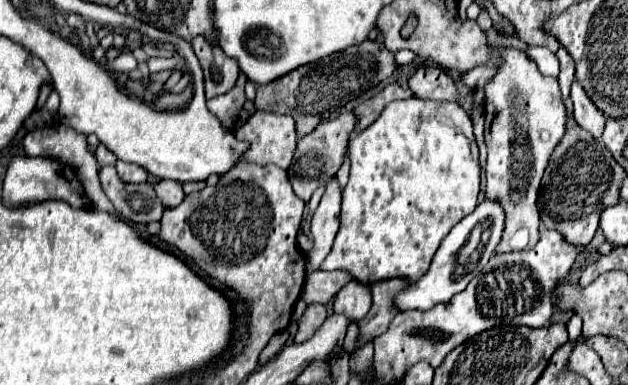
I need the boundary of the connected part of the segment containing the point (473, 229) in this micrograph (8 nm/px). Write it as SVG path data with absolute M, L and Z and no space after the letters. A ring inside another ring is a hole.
M484 195L480 199L480 203L476 205L476 209L468 217L464 217L460 223L456 223L452 233L448 233L448 237L440 243L440 249L438 249L428 273L422 279L418 279L416 283L412 283L408 289L404 289L394 299L396 307L400 311L406 311L406 309L426 311L438 303L448 303L452 295L464 291L466 285L472 281L472 277L476 277L476 273L480 273L480 269L484 269L484 265L492 257L494 249L498 247L502 233L504 233L504 209L498 199L490 199ZM476 251L478 251L478 261L472 265L470 255Z

